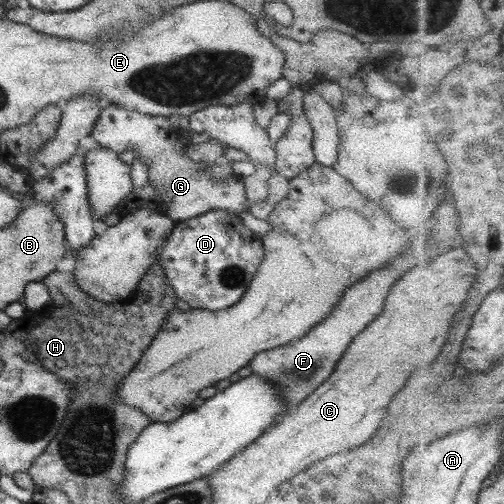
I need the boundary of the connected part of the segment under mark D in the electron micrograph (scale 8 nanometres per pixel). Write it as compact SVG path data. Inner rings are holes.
M210 210L187 220L174 221L173 228L158 253L158 263L163 267L169 286L176 296L191 309L212 311L225 310L239 300L262 258L260 237L251 233L236 215L226 210Z

